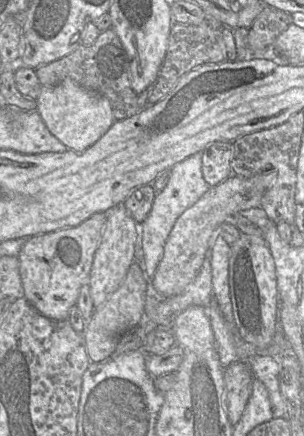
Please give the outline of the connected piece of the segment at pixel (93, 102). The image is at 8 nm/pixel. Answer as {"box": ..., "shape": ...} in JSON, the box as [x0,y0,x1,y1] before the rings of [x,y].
{"box":[36,79,115,152],"shape":[[[71,79],[41,87],[36,112],[50,131],[68,150],[81,152],[96,143],[115,122],[109,100]]]}

